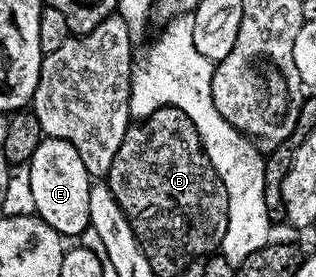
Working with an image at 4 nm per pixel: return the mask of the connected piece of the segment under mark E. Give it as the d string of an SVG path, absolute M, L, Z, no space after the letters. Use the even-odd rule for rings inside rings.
M42 137L35 156L28 162L31 172L31 193L35 196L36 215L66 239L76 239L89 225L89 188L91 179L79 152L67 140Z

